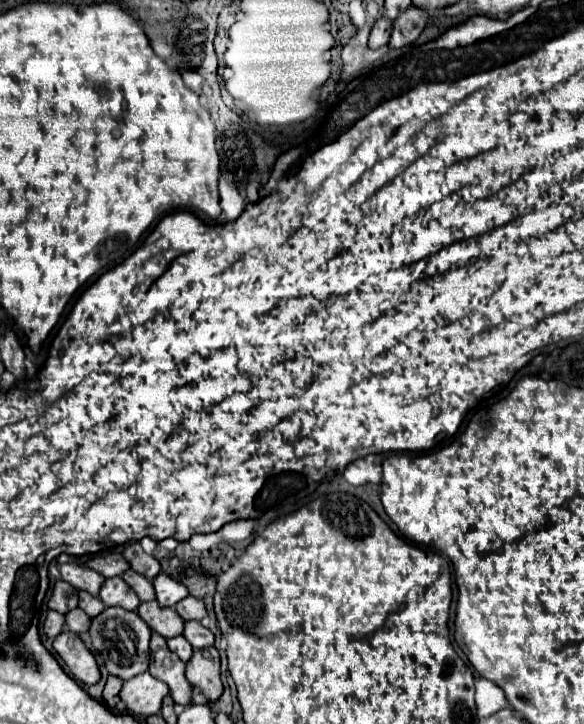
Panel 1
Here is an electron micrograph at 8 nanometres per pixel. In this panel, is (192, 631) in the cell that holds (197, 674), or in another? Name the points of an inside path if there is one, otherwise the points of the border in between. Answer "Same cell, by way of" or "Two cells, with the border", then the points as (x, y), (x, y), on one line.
Two cells, with the border (195, 650), (217, 645)

